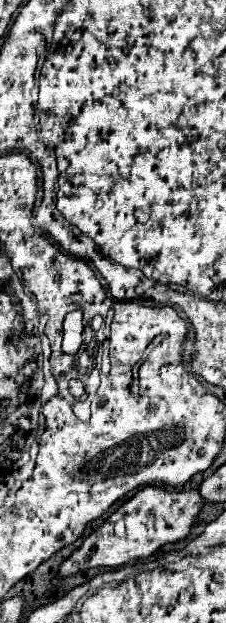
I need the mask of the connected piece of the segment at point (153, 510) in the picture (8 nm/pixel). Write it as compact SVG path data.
M144 487L134 497L126 499L98 529L94 529L84 543L62 561L58 577L70 577L94 567L120 567L132 559L148 557L162 545L184 539L202 509L204 501L198 491L164 491L158 487Z

